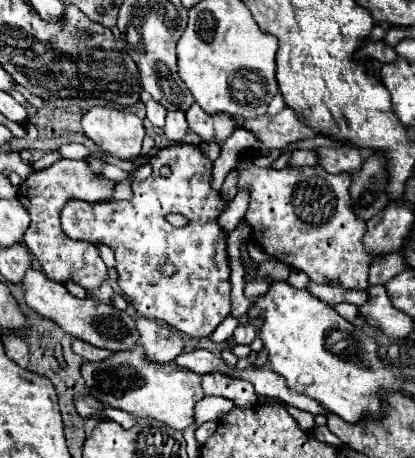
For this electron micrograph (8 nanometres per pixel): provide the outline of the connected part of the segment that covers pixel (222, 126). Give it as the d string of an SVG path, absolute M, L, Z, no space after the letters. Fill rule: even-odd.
M194 103L186 111L186 121L194 133L202 137L202 141L214 141L214 143L224 143L232 131L234 131L234 119L224 115L224 113L214 113L208 115L198 103Z

